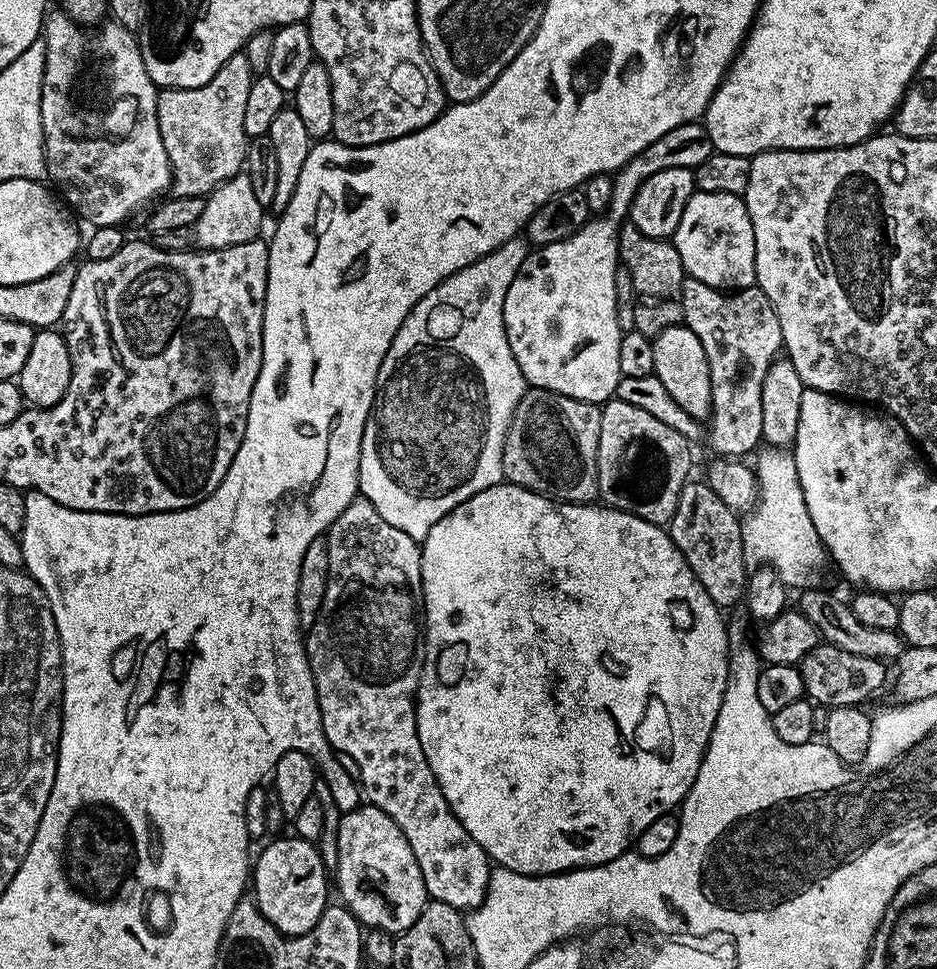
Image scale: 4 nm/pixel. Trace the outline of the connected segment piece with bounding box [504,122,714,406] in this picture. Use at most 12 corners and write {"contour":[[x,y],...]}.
{"contour":[[674,126],[612,176],[606,214],[529,251],[504,299],[525,381],[597,406],[621,374],[620,229],[663,168],[712,156]]}

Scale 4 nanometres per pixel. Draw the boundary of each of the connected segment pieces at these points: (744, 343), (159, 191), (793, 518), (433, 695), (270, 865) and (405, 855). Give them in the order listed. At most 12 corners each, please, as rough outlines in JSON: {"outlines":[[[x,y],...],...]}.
{"outlines":[[[685,279],[685,327],[711,368],[708,440],[724,458],[762,440],[762,378],[778,314],[747,289]],[[121,24],[42,39],[44,167],[85,225],[172,182],[158,84]],[[759,449],[744,560],[815,585],[826,553],[795,455]],[[661,525],[422,542],[418,742],[489,861],[683,804],[728,629]],[[313,841],[266,845],[250,872],[258,910],[301,936],[329,907]],[[343,813],[334,888],[365,929],[399,934],[430,897],[398,822]]]}

